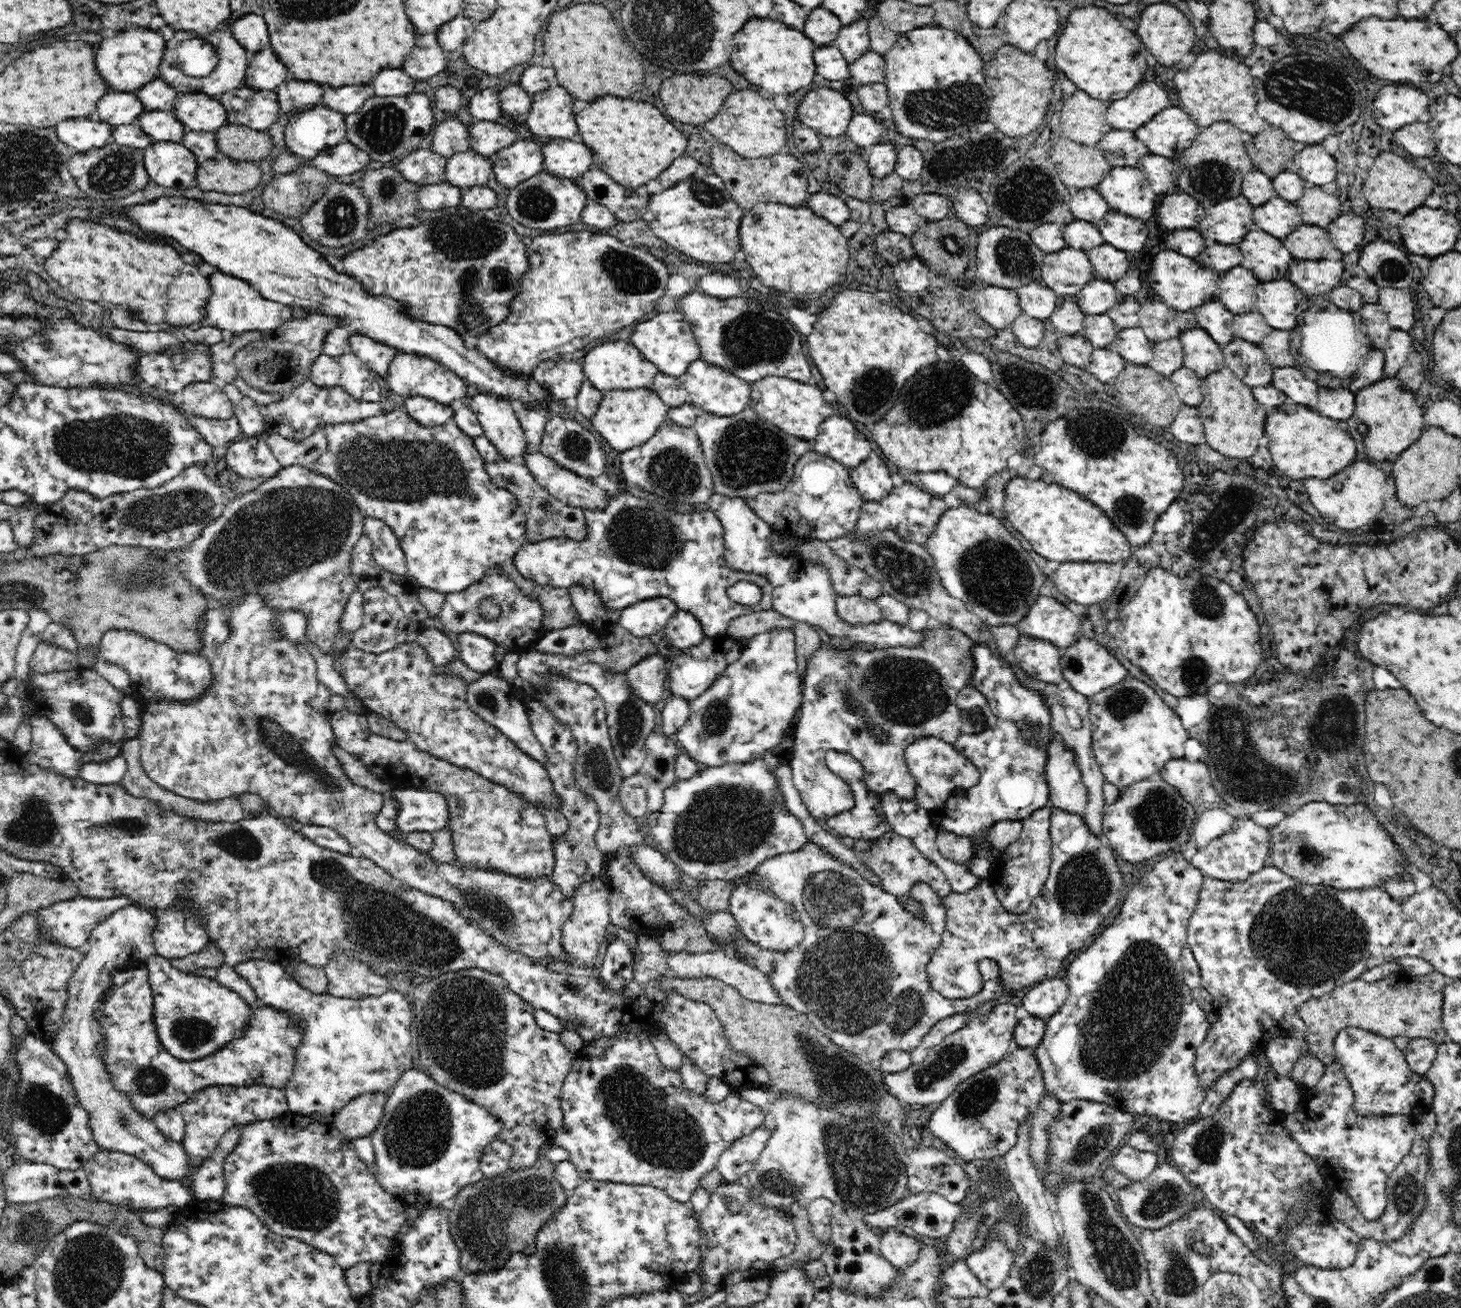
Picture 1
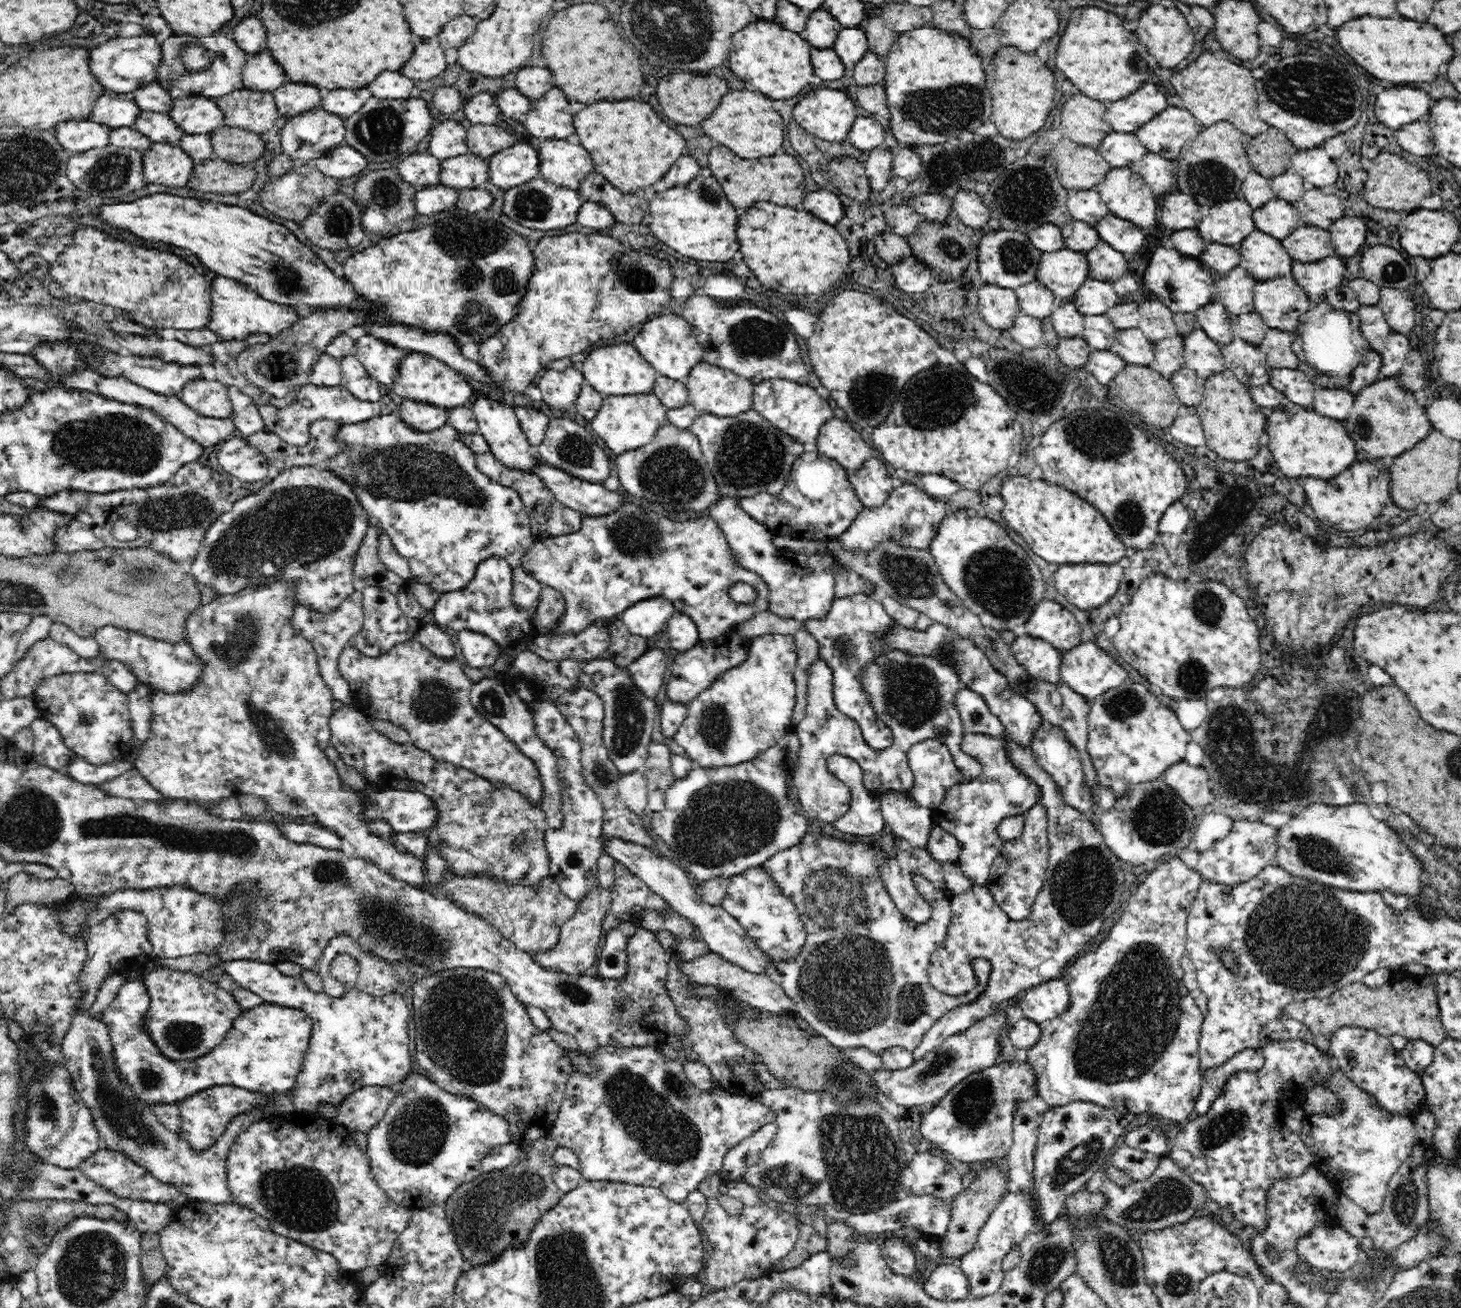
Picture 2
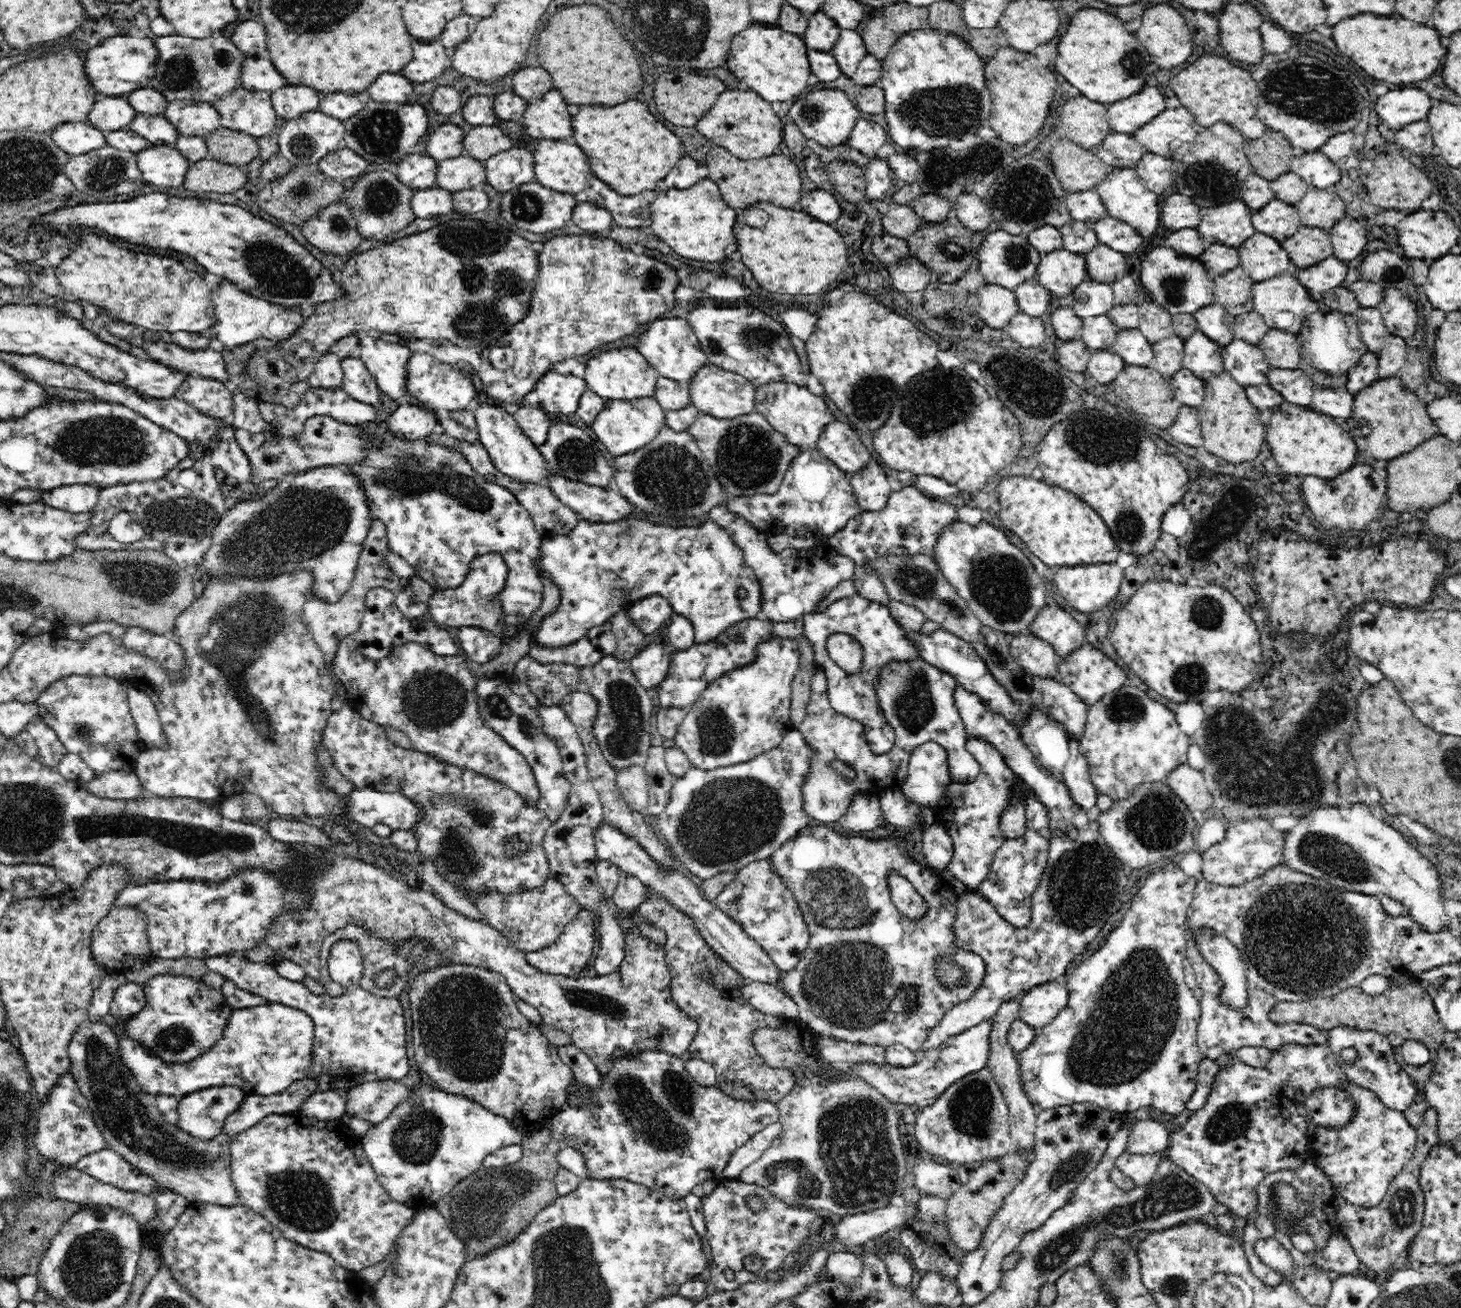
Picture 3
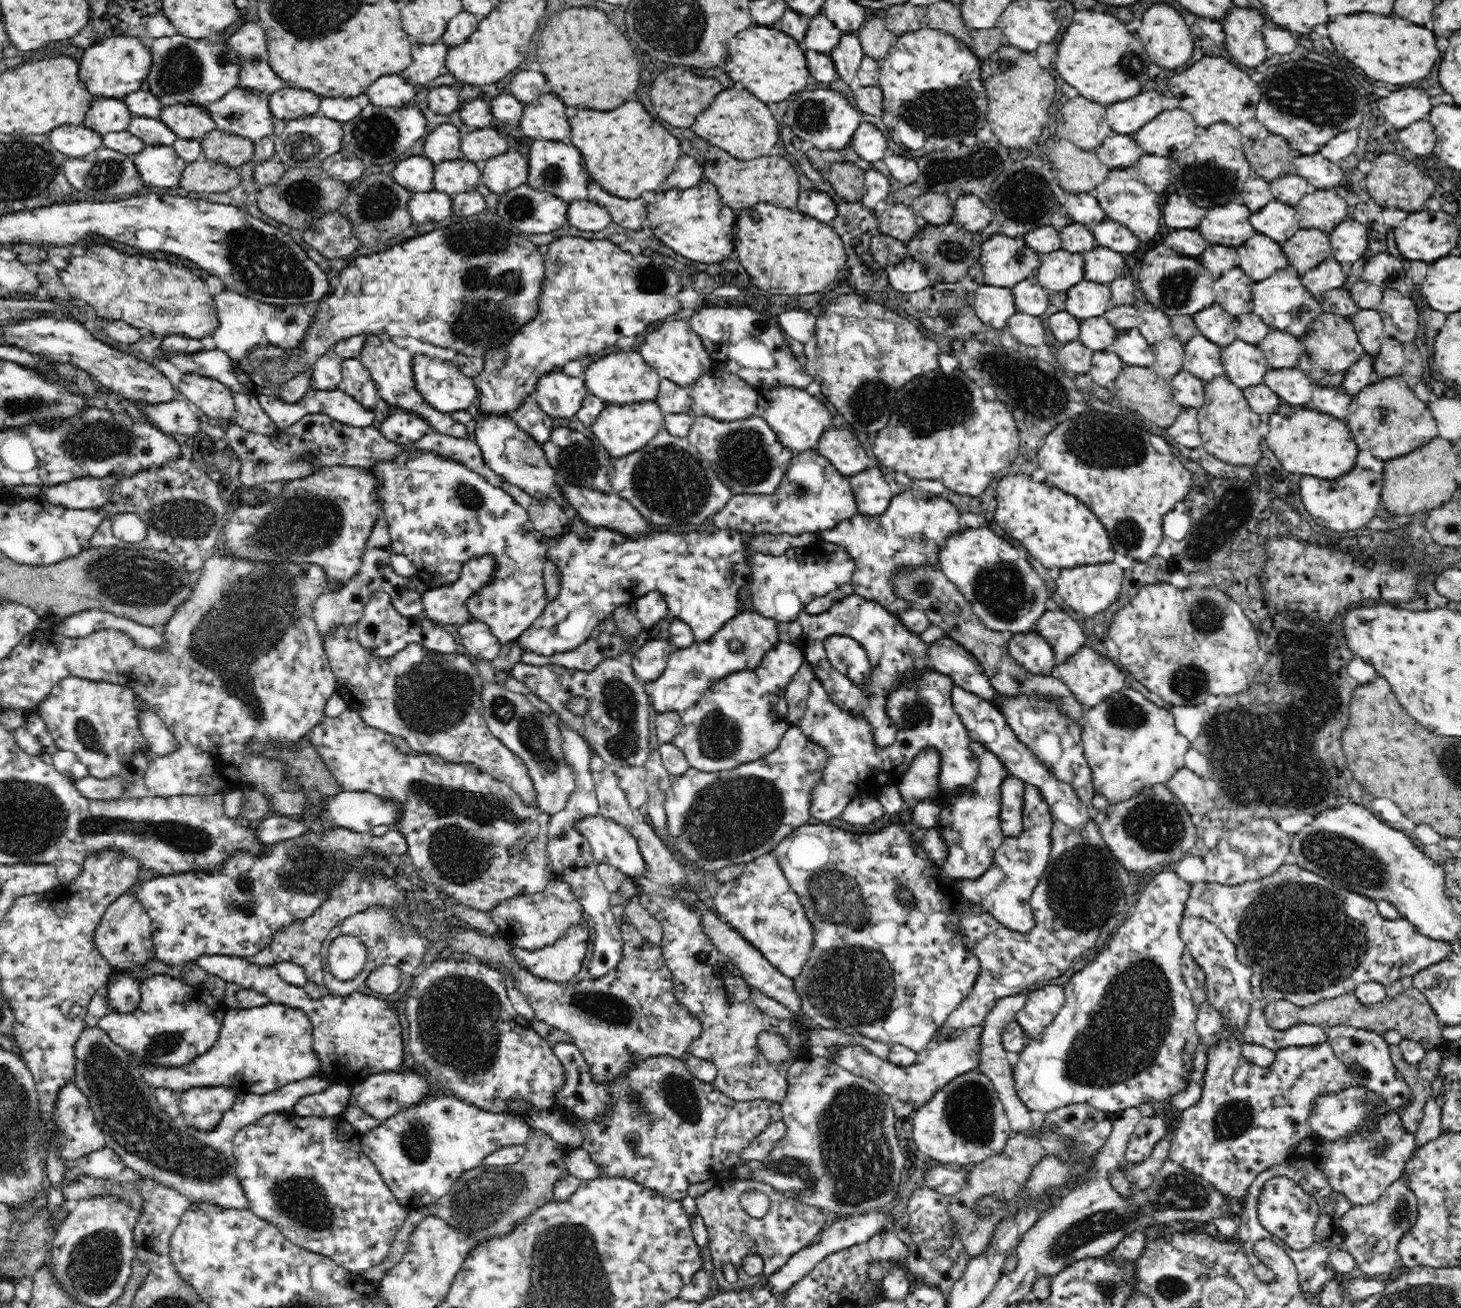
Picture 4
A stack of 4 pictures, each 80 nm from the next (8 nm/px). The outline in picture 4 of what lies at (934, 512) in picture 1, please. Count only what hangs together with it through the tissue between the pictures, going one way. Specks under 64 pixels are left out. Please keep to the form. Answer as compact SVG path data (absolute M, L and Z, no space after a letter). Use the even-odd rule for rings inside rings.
M913 489L901 492L892 498L890 506L881 515L856 513L842 520L834 529L822 530L820 536L826 542L843 546L854 558L856 568L851 578L854 593L866 600L877 602L893 615L904 609L915 608L913 600L895 592L893 580L902 570L934 566L939 568L939 549L950 534L968 530L960 512L943 497L925 497Z

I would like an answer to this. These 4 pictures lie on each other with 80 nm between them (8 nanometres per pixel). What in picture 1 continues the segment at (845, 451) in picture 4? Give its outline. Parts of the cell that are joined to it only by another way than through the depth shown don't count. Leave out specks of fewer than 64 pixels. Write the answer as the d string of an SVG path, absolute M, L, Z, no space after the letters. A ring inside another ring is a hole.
M840 414L829 416L820 424L819 434L812 443L813 449L837 460L848 469L854 468L872 452L870 442L855 426Z

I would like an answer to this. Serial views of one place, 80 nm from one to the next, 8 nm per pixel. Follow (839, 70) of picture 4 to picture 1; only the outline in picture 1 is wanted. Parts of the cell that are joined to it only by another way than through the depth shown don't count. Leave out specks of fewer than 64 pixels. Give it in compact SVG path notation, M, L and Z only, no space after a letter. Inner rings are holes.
M860 19L845 27L843 26L839 30L834 45L840 49L842 56L849 63L858 60L869 50L870 40L866 20Z

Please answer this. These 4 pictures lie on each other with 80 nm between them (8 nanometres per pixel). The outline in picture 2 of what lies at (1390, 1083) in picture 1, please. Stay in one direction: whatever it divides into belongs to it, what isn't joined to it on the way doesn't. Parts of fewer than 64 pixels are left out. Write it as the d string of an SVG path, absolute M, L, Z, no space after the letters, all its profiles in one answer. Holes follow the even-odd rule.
M1344 1026L1334 1030L1328 1042L1329 1054L1336 1061L1337 1067L1359 1089L1373 1096L1377 1106L1387 1112L1411 1116L1420 1110L1428 1110L1425 1101L1425 1090L1420 1073L1410 1070L1402 1060L1398 1049L1395 1049L1389 1037L1378 1034L1374 1029Z

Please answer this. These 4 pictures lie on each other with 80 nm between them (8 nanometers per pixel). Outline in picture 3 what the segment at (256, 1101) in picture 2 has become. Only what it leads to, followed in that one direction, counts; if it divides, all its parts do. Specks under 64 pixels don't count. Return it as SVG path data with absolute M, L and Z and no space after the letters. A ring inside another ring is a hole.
M215 1086L178 1099L179 1126L192 1137L209 1141L221 1133L226 1118L241 1108L245 1091L237 1086Z

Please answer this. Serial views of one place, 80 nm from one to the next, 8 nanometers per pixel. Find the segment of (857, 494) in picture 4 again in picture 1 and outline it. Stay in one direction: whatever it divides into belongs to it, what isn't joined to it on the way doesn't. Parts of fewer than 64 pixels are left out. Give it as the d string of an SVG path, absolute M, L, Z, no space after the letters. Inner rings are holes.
M874 451L864 462L850 468L849 475L864 502L882 502L893 489L890 472Z

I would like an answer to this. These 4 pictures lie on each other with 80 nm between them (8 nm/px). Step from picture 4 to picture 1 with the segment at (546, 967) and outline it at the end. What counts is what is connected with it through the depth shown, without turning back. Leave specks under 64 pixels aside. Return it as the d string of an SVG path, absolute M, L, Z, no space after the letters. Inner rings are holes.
M595 878L575 890L573 896L574 911L562 928L562 949L565 950L565 965L576 968L594 968L598 948L606 938L606 926L611 923L609 890L605 884Z

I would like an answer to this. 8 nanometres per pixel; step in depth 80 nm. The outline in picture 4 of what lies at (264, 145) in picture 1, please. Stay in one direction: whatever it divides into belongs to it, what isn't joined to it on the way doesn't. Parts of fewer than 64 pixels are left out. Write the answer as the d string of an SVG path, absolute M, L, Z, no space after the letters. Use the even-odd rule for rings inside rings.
M214 129L200 139L202 158L236 168L254 154L254 143L242 136Z

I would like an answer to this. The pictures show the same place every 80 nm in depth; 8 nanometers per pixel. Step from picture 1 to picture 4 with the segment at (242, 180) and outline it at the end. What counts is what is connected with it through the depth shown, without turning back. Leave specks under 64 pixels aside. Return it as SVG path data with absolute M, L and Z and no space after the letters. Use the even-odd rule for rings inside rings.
M200 158L187 163L178 184L188 192L225 193L240 183L240 176L234 168Z

